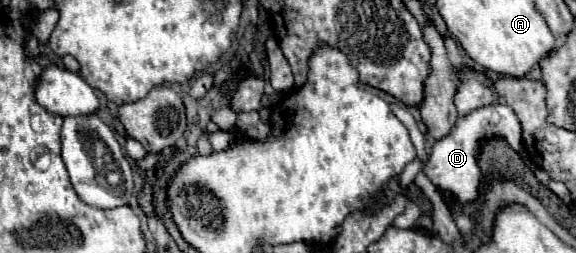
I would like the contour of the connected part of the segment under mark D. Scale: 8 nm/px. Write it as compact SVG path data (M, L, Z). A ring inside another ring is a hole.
M493 104L493 106L483 106L479 110L473 110L471 114L459 118L455 130L437 140L433 144L433 150L429 154L427 164L423 166L423 174L445 194L455 198L459 204L467 204L467 202L475 202L479 198L481 192L481 184L483 184L483 174L479 168L479 154L481 154L481 144L489 138L503 138L507 140L507 144L521 152L521 124L515 116L515 112L505 106L505 104Z

